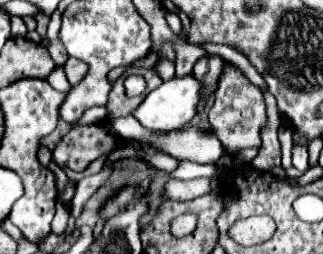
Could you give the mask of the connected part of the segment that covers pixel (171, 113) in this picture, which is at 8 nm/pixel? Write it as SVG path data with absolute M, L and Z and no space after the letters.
M194 74L174 76L152 90L144 102L136 108L134 116L150 130L172 130L184 128L200 104L202 82Z

